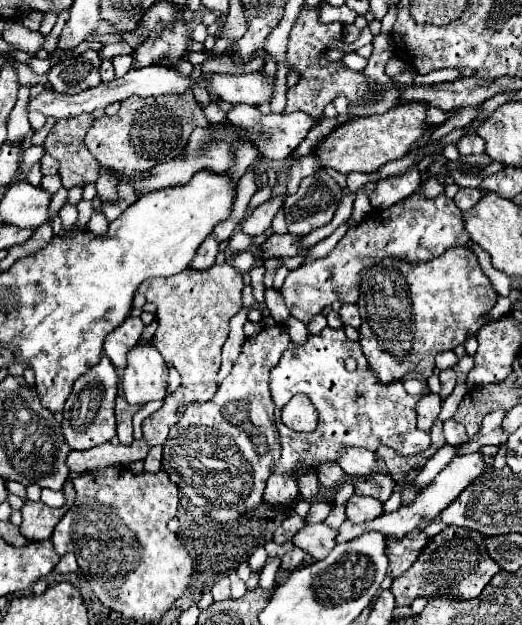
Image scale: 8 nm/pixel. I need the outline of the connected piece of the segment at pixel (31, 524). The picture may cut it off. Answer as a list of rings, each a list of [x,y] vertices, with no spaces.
[[[71,480],[64,483],[63,491],[66,503],[61,508],[47,507],[41,501],[25,501],[21,513],[23,513],[23,523],[21,523],[21,533],[29,541],[45,541],[51,537],[55,525],[59,519],[67,513],[75,500],[75,490]]]

